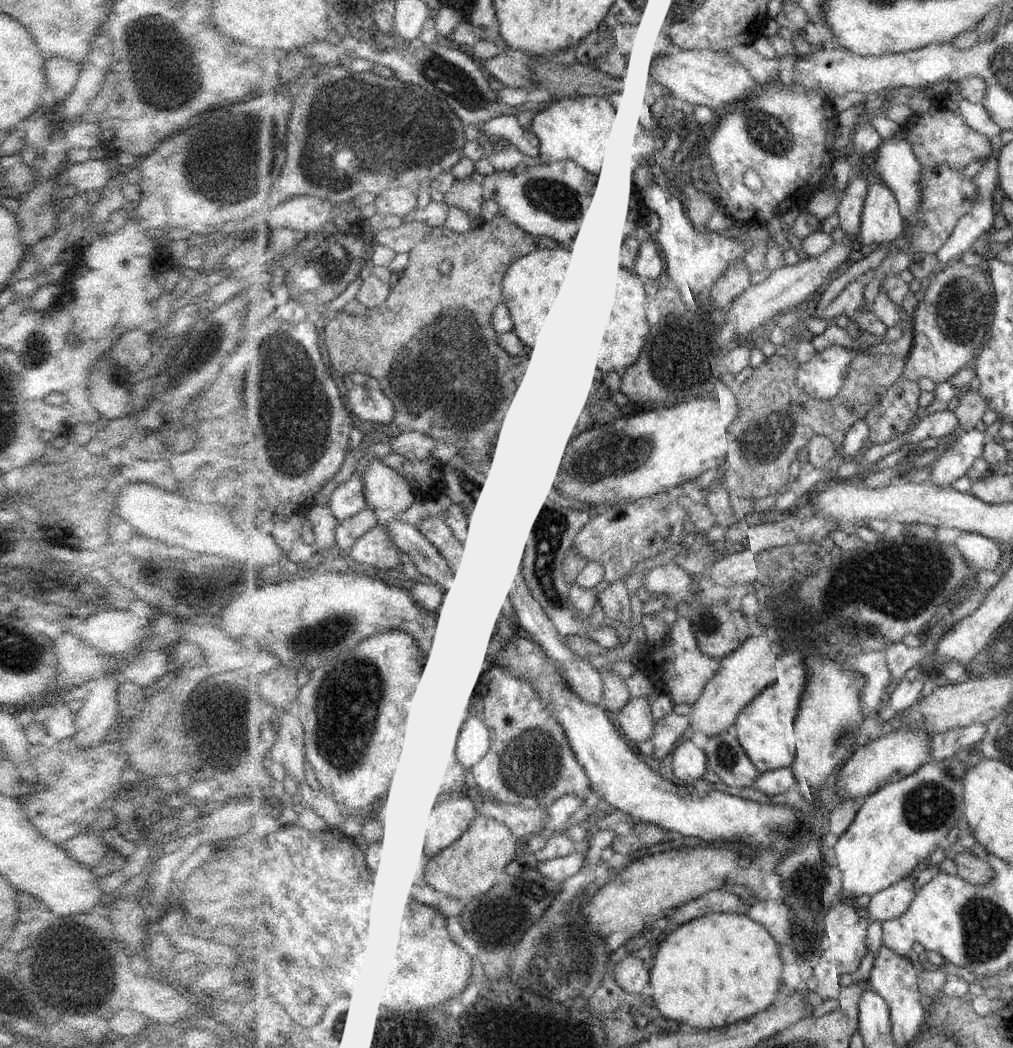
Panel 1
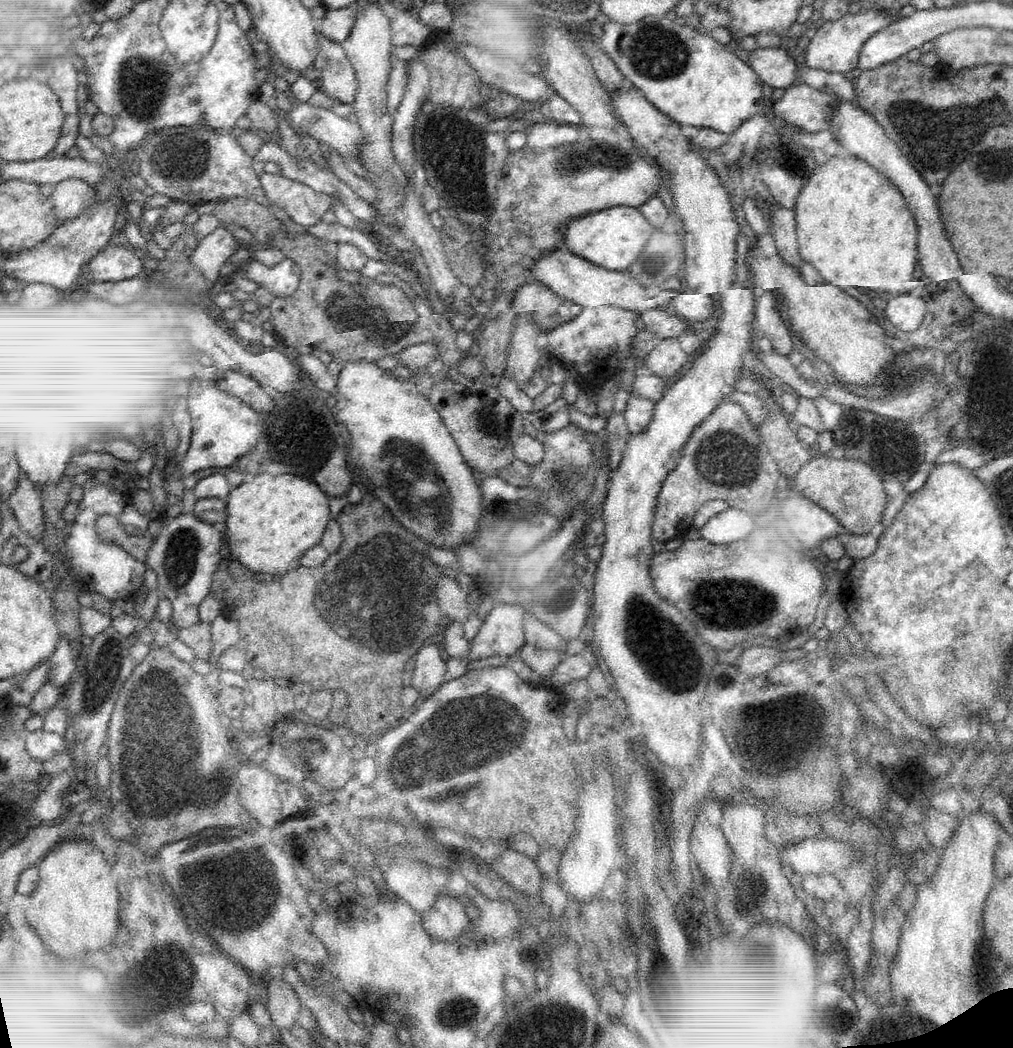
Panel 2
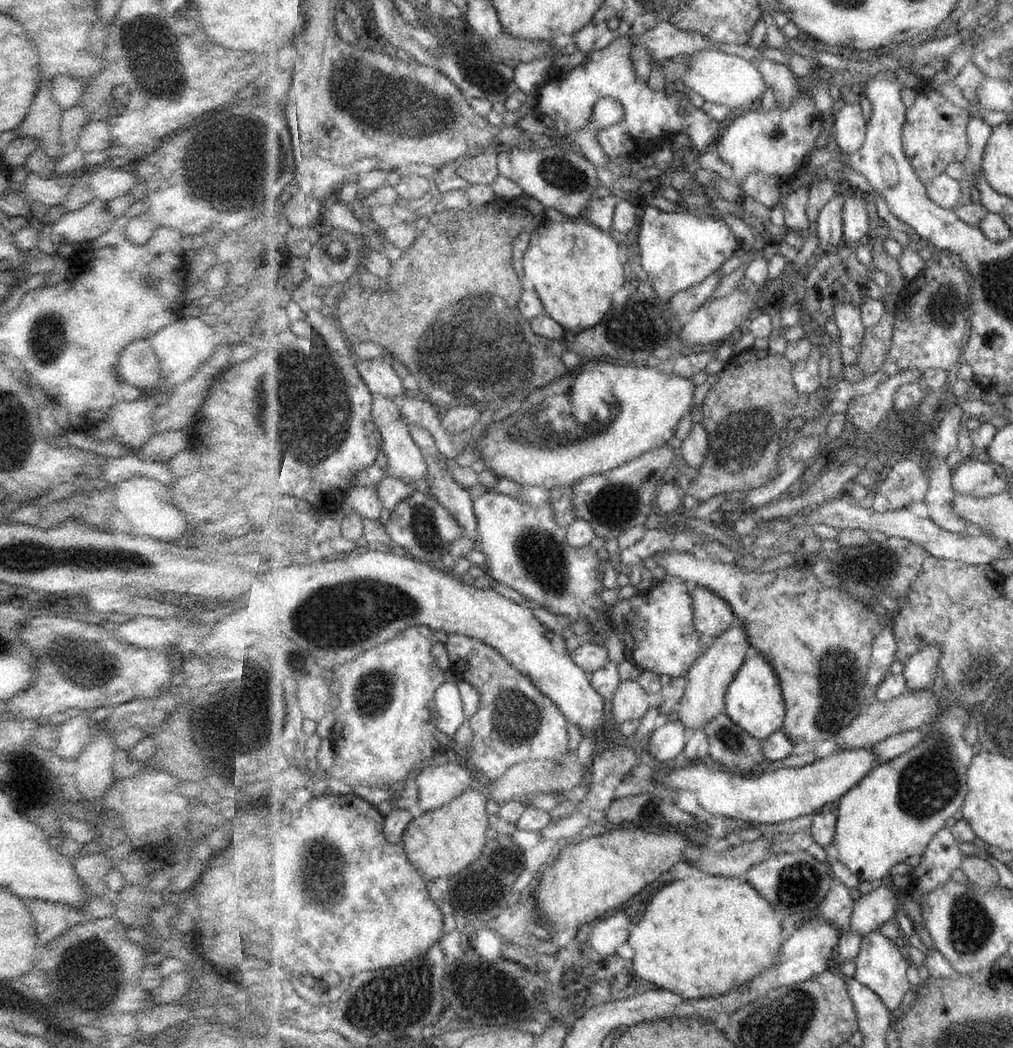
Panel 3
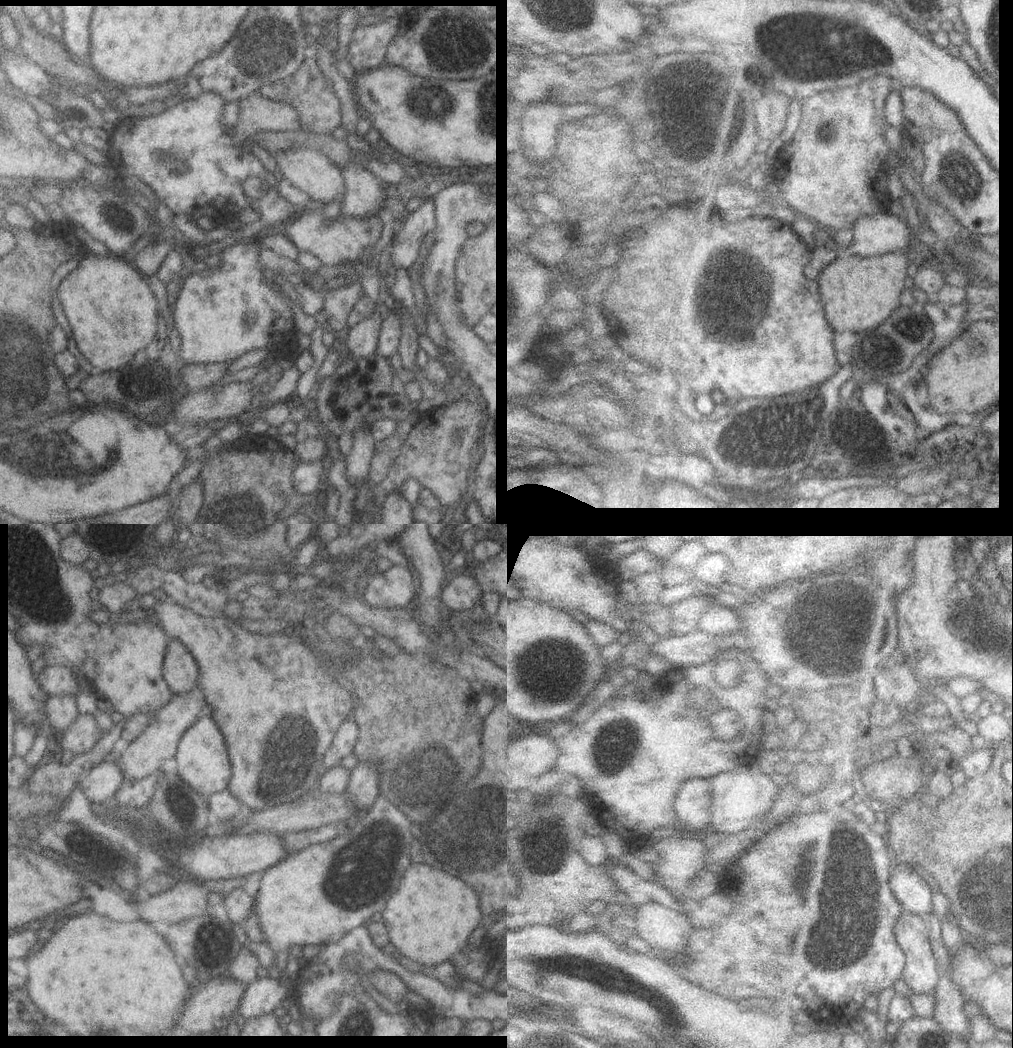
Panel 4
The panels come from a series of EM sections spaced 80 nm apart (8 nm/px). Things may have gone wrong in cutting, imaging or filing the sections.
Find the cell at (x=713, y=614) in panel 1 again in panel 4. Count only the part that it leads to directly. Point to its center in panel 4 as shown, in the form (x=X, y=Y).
(x=181, y=670)

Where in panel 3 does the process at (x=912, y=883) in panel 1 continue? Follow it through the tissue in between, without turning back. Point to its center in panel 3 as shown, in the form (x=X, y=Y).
(x=871, y=911)

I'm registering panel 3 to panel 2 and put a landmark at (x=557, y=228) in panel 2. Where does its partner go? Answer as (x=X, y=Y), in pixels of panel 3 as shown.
(x=778, y=648)

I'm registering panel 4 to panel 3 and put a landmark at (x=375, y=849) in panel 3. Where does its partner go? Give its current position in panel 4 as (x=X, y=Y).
(x=789, y=284)

